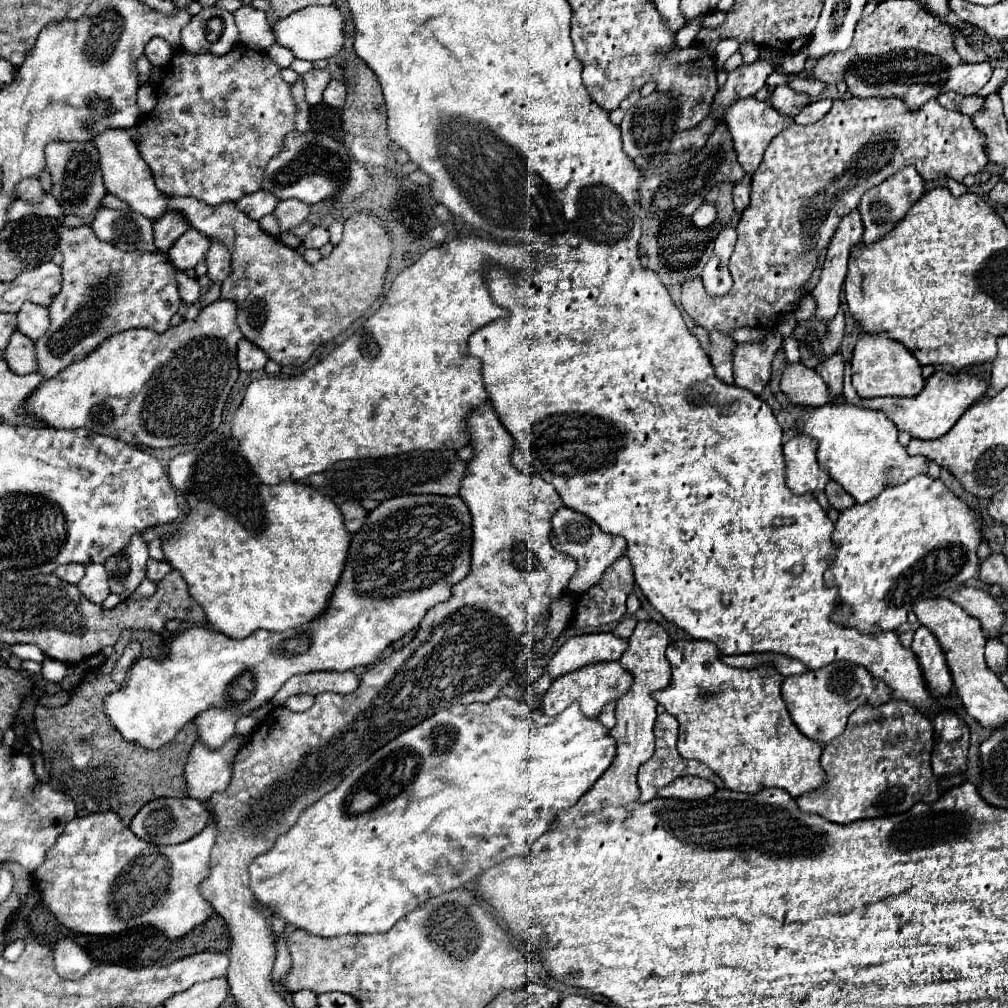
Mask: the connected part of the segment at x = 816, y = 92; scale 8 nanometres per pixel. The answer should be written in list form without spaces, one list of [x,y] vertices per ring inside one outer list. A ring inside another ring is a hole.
[[[795,77],[789,81],[789,87],[799,91],[799,93],[807,93],[811,97],[819,97],[825,91],[825,83],[817,81],[817,79],[803,79],[803,77]]]

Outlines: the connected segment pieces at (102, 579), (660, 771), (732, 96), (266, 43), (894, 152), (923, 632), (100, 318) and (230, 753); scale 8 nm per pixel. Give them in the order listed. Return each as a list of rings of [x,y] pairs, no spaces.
[[[87,565],[87,573],[77,583],[77,587],[83,597],[101,605],[109,595],[109,581],[107,581],[105,567],[103,565]]]
[[[669,713],[657,715],[657,721],[655,721],[655,753],[647,763],[643,763],[639,767],[639,775],[637,775],[637,783],[639,783],[639,789],[641,789],[641,801],[649,801],[651,797],[657,795],[657,789],[669,785],[673,779],[683,777],[683,775],[699,775],[699,777],[711,779],[713,783],[717,783],[717,787],[721,787],[721,779],[715,777],[715,773],[711,773],[711,769],[707,769],[707,765],[693,761],[693,759],[683,759],[677,753],[677,733],[679,733],[679,725],[677,725],[677,719],[673,715],[669,715]]]
[[[763,57],[751,65],[741,65],[739,69],[731,71],[725,87],[715,95],[711,115],[719,119],[733,105],[733,101],[755,95],[761,87],[765,87],[765,81],[773,71],[775,71],[775,65],[771,65],[771,61]]]
[[[243,5],[233,15],[235,15],[235,23],[239,27],[239,33],[241,33],[241,41],[245,45],[249,45],[251,49],[267,51],[275,43],[273,31],[271,31],[263,11],[259,11],[251,5]]]
[[[835,99],[831,111],[821,121],[805,127],[791,125],[769,143],[759,169],[753,173],[751,203],[737,225],[739,237],[729,259],[733,287],[725,295],[709,295],[701,277],[687,277],[681,289],[681,305],[685,313],[709,331],[777,327],[805,297],[805,289],[801,287],[809,283],[821,251],[829,245],[839,221],[859,205],[859,199],[867,189],[883,183],[907,165],[913,165],[925,181],[945,175],[961,183],[967,175],[975,175],[987,165],[983,143],[985,137],[975,129],[971,117],[943,109],[937,99],[927,101],[919,111],[909,111],[901,99]]]
[[[919,627],[915,631],[911,649],[915,651],[915,655],[919,659],[923,679],[927,681],[927,689],[931,689],[931,693],[935,693],[935,697],[945,697],[953,687],[953,679],[951,679],[949,667],[945,663],[945,655],[943,655],[937,639],[933,637],[933,633],[927,627]]]
[[[61,225],[59,227],[59,251],[63,253],[63,265],[61,265],[63,287],[49,307],[51,325],[49,325],[47,333],[39,341],[35,341],[37,371],[45,379],[55,377],[71,363],[87,357],[87,353],[91,353],[101,341],[105,341],[107,337],[111,337],[119,331],[147,327],[157,333],[163,333],[169,329],[169,321],[177,313],[177,309],[181,305],[181,297],[177,291],[175,269],[163,253],[159,253],[159,251],[155,251],[155,253],[143,253],[143,251],[125,253],[125,251],[113,247],[111,243],[99,241],[93,233],[93,229],[87,225],[75,227],[75,229]]]
[[[233,737],[219,751],[207,749],[203,743],[195,743],[185,767],[185,779],[189,787],[189,797],[197,801],[207,801],[213,793],[227,789],[233,761],[243,741]]]

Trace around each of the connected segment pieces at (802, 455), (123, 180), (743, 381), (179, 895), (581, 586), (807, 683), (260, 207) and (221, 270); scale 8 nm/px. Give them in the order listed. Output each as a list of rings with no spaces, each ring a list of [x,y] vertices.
[[[791,437],[783,445],[785,457],[785,483],[797,493],[813,493],[817,489],[825,489],[830,480],[828,472],[821,468],[815,457],[815,441],[811,437]]]
[[[131,127],[131,129],[105,129],[93,141],[99,151],[99,165],[107,191],[123,199],[135,213],[141,213],[147,219],[155,221],[163,217],[163,213],[167,211],[167,197],[155,187],[153,173],[139,153],[137,139],[139,139],[139,131]]]
[[[773,331],[767,335],[767,343],[745,343],[737,345],[733,355],[735,385],[761,395],[763,387],[771,379],[771,363],[775,351],[781,347],[783,337]]]
[[[113,811],[75,817],[65,825],[63,837],[47,851],[43,865],[33,877],[37,879],[43,905],[69,931],[115,935],[133,927],[153,927],[167,939],[179,939],[213,915],[213,907],[199,893],[199,883],[209,875],[209,853],[215,845],[215,835],[215,823],[211,821],[199,835],[185,843],[159,847],[135,837]]]
[[[561,507],[551,517],[551,541],[553,541],[551,545],[555,549],[573,557],[575,563],[577,563],[577,573],[571,577],[571,581],[567,585],[575,593],[585,593],[587,589],[591,589],[601,579],[605,569],[617,557],[625,555],[625,547],[627,547],[623,537],[615,537],[615,535],[609,535],[609,533],[601,531],[589,517],[585,517],[583,513],[577,513],[573,509],[567,509],[567,507]]]
[[[835,661],[819,671],[809,671],[803,675],[791,675],[783,681],[781,697],[791,713],[795,725],[813,741],[829,743],[845,731],[849,715],[861,705],[883,705],[891,699],[891,689],[883,681],[875,681],[863,665]]]
[[[255,191],[243,199],[237,201],[237,207],[247,213],[251,219],[261,219],[263,215],[269,215],[275,211],[279,199],[271,193],[263,193],[263,191]]]
[[[211,241],[211,247],[209,247],[205,259],[207,259],[207,267],[209,267],[207,275],[213,283],[221,283],[231,275],[231,257],[221,243]]]

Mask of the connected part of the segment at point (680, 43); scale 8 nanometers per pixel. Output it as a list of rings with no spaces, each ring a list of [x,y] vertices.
[[[689,21],[673,39],[673,45],[679,47],[679,49],[685,49],[689,45],[693,45],[693,39],[695,39],[695,33],[701,29],[701,25],[697,25],[695,21]]]

